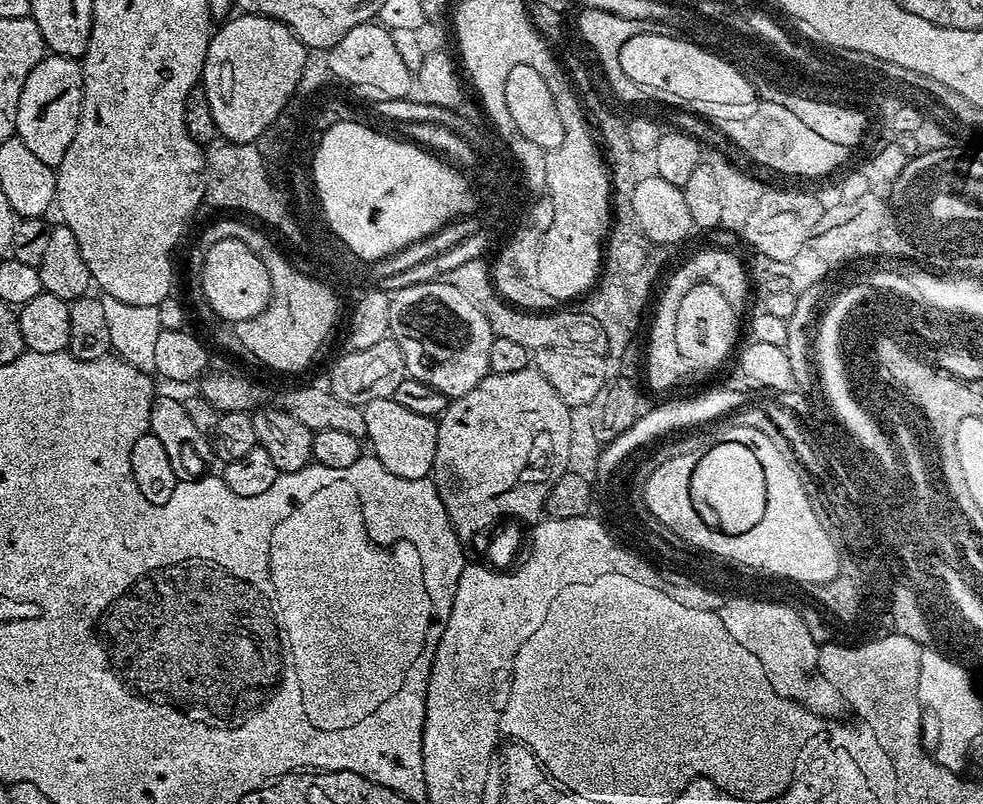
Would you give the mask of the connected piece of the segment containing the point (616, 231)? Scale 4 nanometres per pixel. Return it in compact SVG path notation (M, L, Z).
M613 227L609 231L599 277L586 296L586 311L598 318L598 326L602 326L606 334L609 357L620 356L631 346L632 339L640 328L648 295L651 294L652 287L653 292L657 287L656 279L659 278L660 267L664 264L664 252L665 245L654 243L638 227Z

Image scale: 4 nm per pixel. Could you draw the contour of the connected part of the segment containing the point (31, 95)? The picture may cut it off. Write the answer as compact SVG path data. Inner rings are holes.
M48 54L30 70L30 78L22 86L22 98L18 98L16 135L41 162L58 166L66 158L78 130L83 97L84 69L79 59Z

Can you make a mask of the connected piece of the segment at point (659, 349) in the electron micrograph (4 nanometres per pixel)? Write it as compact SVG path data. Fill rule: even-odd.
M704 248L696 252L672 277L664 289L661 287L660 301L656 304L656 313L652 316L652 325L648 328L648 384L656 392L672 388L687 372L689 365L684 363L678 350L678 341L674 339L674 322L678 318L678 306L686 293L694 290L696 284L713 284L726 294L726 298L738 310L743 309L744 299L748 296L748 272L744 264L732 252L724 248Z

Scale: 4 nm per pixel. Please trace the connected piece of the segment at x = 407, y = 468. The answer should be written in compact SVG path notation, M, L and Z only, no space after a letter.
M392 398L386 400L369 400L363 405L364 417L366 418L367 443L372 443L370 448L371 455L375 456L390 474L398 474L398 478L407 480L422 480L432 475L434 466L434 450L438 446L438 430L436 429L437 421L431 416L416 414L413 410L400 406Z

